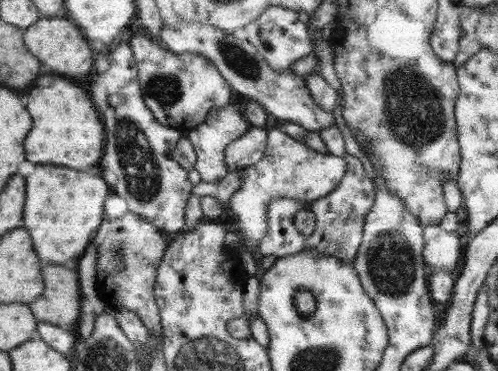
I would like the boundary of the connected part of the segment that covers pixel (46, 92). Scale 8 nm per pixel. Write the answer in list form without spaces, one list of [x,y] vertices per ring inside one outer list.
[[[59,76],[53,77],[53,84],[48,87],[33,84],[27,99],[32,117],[32,128],[25,139],[27,161],[53,163],[85,172],[100,160],[104,150],[104,125],[90,94],[75,81]]]

